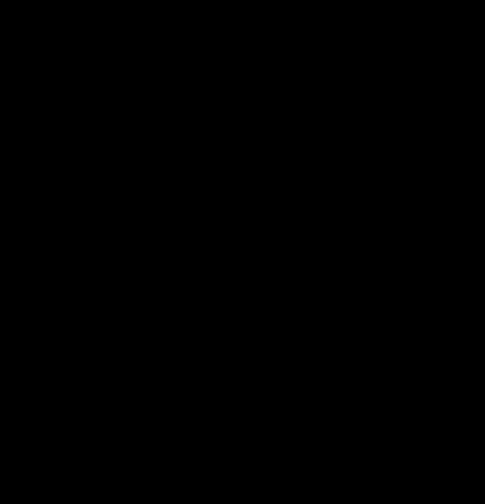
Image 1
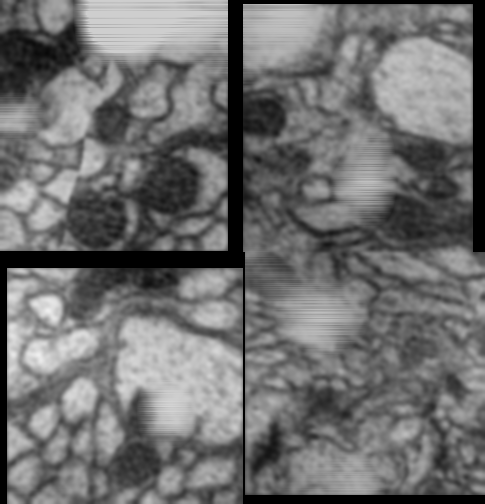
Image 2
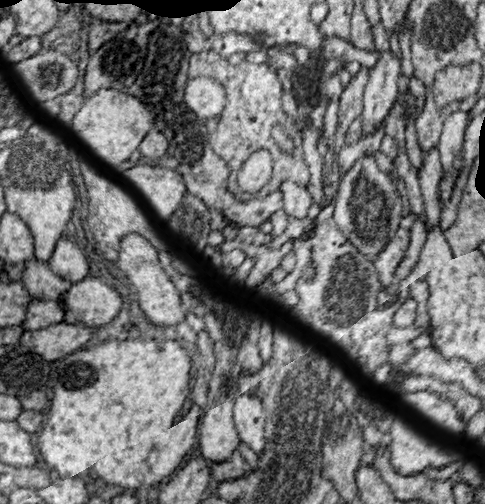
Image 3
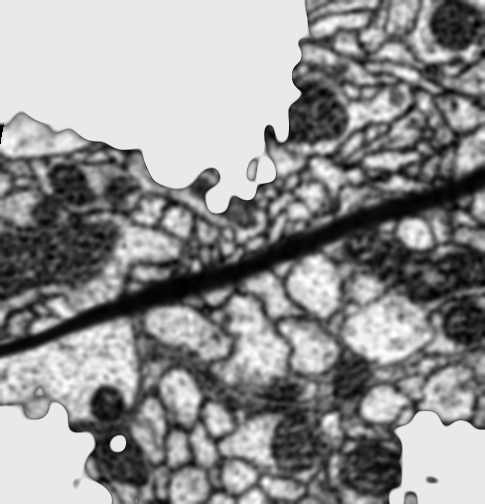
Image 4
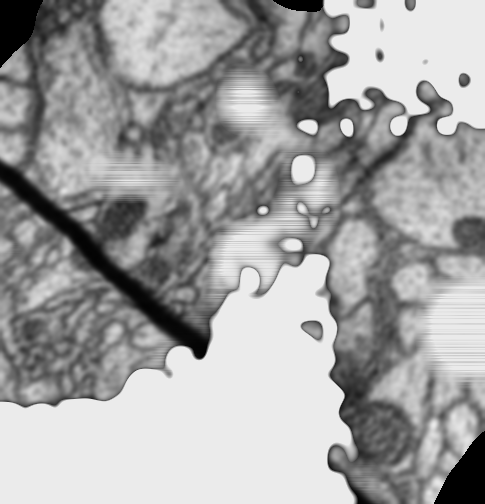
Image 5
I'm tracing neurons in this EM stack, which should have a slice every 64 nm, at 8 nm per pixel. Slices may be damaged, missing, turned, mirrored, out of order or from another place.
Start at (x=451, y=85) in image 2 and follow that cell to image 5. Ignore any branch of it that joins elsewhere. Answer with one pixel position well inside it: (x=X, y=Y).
(x=149, y=26)

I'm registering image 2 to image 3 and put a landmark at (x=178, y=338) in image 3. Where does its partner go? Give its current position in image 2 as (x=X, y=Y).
(x=116, y=329)

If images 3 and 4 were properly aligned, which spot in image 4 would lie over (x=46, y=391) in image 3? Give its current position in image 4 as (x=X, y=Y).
(x=94, y=426)

